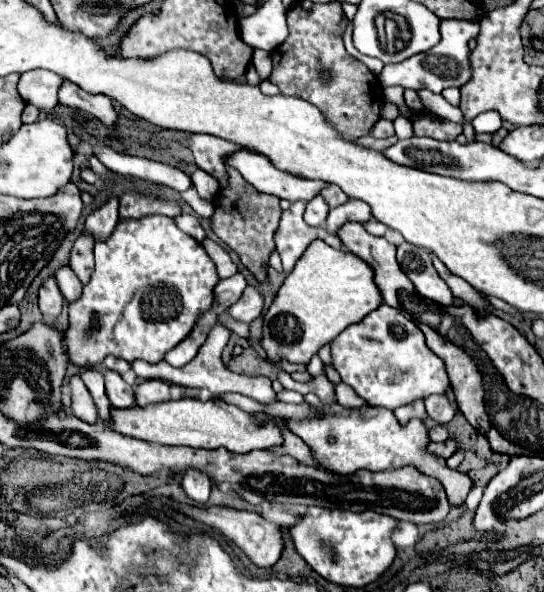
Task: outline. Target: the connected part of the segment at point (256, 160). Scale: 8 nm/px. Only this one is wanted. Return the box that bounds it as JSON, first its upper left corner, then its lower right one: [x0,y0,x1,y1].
[225,150,325,202]

